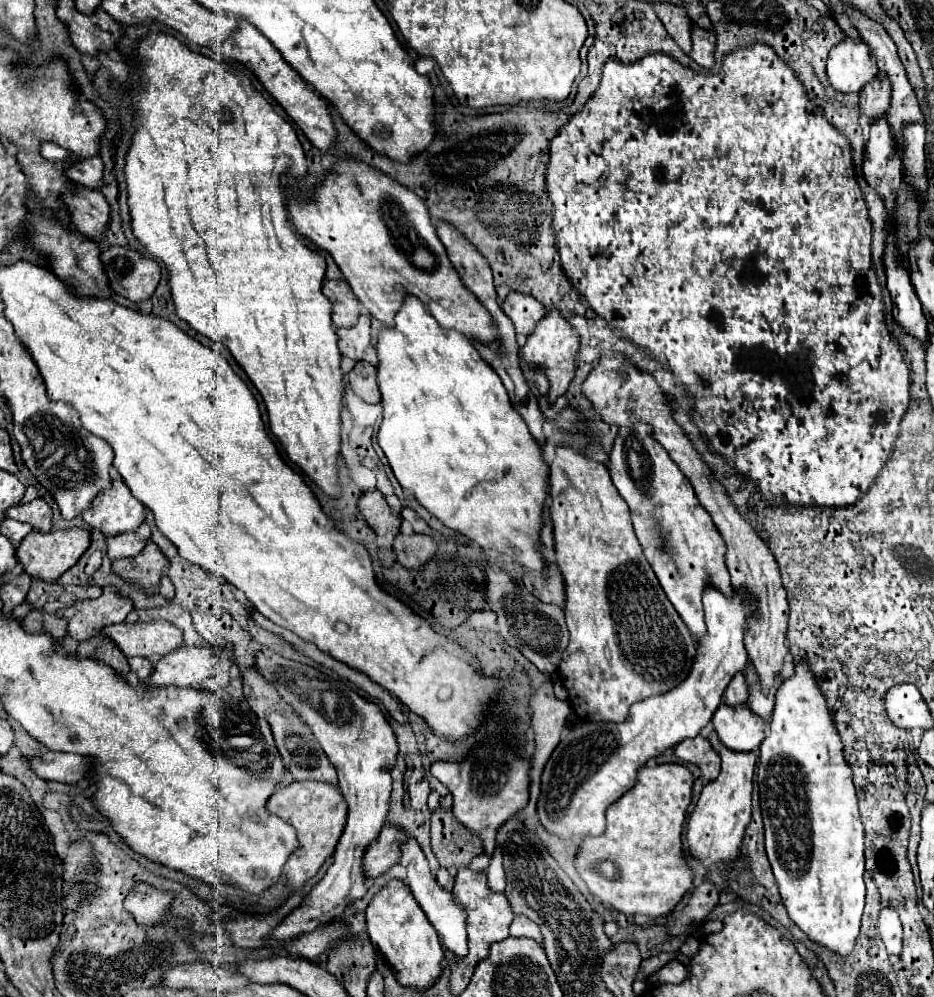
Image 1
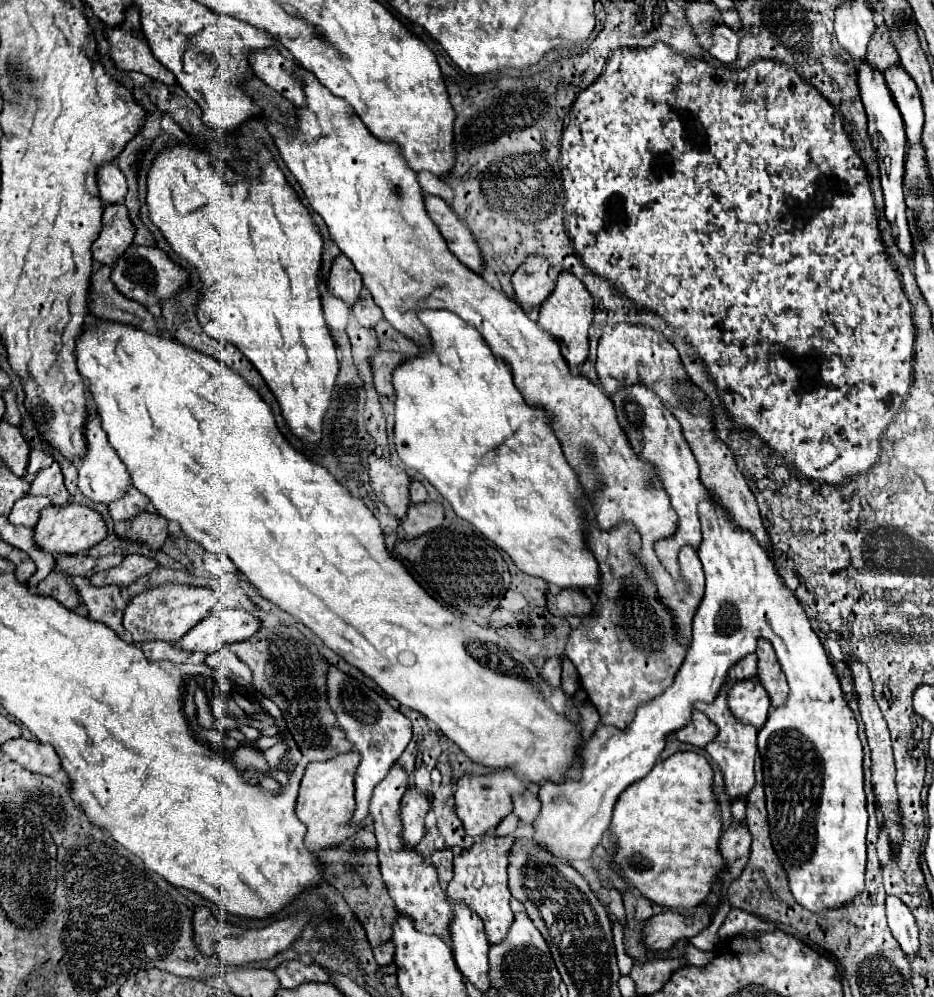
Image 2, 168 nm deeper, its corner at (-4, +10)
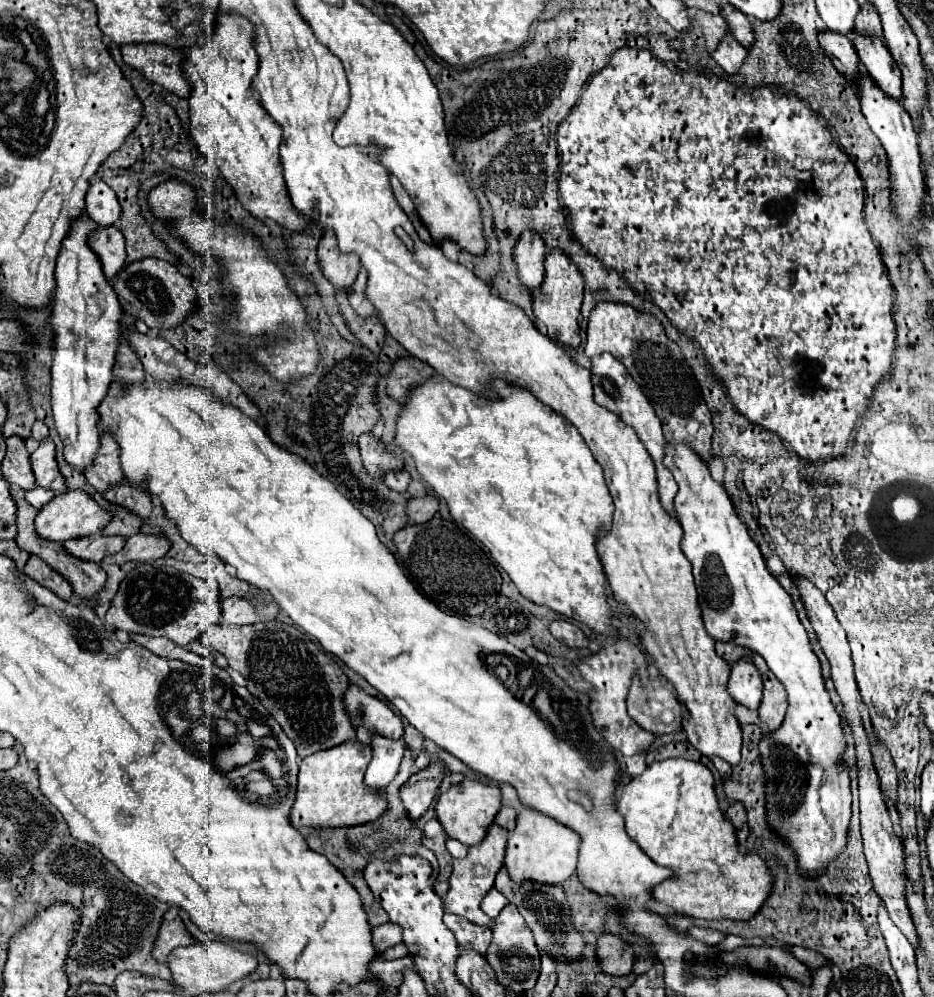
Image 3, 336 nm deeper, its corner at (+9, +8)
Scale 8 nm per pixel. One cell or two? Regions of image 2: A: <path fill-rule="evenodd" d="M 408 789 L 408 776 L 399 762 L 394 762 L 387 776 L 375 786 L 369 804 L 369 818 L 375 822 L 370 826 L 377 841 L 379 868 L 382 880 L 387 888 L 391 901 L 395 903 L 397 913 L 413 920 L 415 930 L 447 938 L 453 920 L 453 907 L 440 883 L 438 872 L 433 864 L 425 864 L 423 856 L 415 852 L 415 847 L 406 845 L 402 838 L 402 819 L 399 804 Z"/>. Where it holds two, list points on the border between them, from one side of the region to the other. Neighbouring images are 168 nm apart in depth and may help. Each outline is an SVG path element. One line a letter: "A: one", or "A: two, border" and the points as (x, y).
A: one

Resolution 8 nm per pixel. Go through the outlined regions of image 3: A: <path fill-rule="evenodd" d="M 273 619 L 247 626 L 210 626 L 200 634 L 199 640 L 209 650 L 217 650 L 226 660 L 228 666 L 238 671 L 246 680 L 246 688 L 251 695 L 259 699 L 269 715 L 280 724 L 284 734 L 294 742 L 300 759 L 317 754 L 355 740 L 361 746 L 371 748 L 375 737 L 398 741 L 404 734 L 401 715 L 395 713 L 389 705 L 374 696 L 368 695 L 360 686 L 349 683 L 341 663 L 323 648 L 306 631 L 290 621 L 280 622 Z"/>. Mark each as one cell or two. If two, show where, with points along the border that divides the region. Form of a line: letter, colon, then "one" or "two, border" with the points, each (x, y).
A: two, border (349, 683), (345, 687), (341, 701), (342, 708), (354, 729), (355, 739)

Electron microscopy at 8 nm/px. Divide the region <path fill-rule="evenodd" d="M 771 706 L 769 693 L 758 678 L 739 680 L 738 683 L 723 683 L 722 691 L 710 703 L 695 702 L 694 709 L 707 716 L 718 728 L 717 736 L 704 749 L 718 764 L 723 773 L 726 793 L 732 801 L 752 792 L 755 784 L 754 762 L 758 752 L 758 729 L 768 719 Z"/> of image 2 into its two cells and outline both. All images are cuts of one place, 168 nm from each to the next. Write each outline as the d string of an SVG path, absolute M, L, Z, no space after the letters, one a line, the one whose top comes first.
M756 677L732 683L727 700L732 716L739 723L760 729L768 719L771 706L769 693Z
M723 683L722 691L719 691L718 697L710 703L695 702L694 709L699 710L703 715L707 716L718 728L717 736L707 743L704 749L707 754L713 758L713 761L718 764L720 771L723 773L726 793L732 801L740 796L746 796L752 792L755 784L754 762L758 752L758 729L752 727L751 724L739 723L732 716L730 708L728 708L728 692L730 683Z

